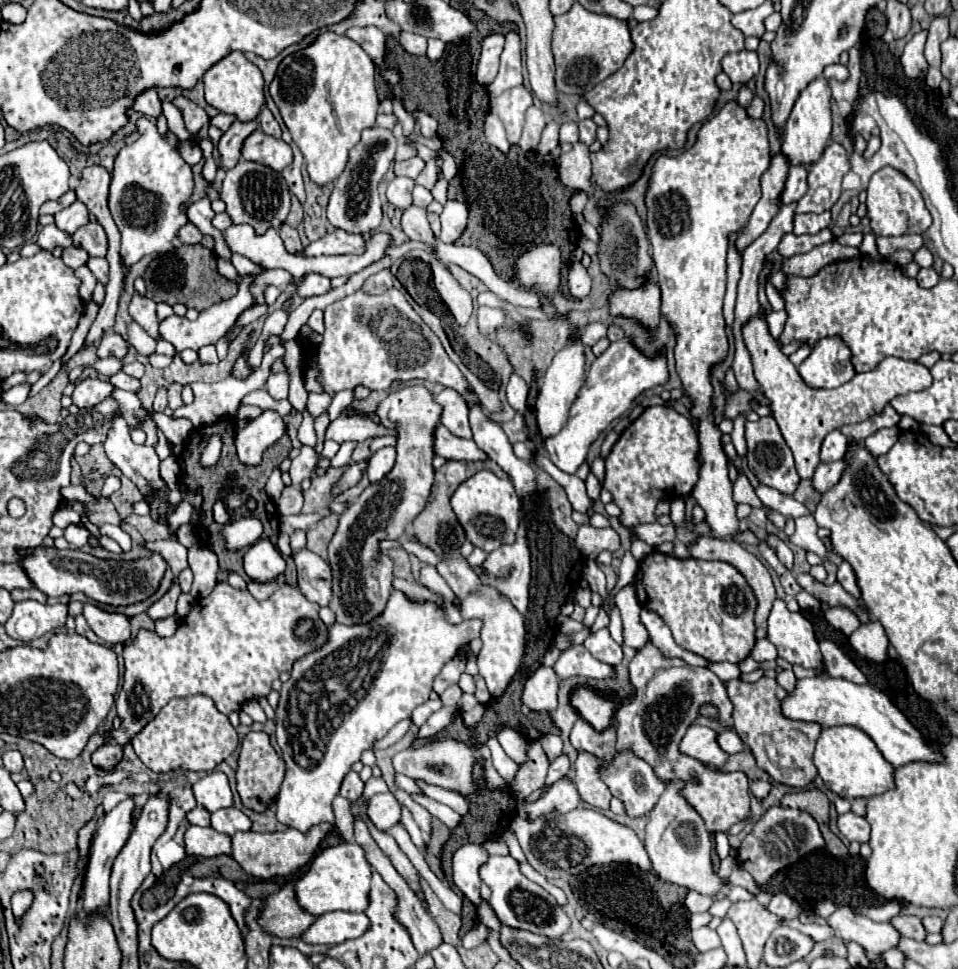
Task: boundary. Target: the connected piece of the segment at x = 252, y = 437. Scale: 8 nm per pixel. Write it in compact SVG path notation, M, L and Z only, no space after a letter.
M271 410L263 412L257 420L247 424L245 430L237 434L235 446L237 446L239 460L251 466L259 464L263 450L269 448L275 440L279 440L283 432L285 432L283 418Z

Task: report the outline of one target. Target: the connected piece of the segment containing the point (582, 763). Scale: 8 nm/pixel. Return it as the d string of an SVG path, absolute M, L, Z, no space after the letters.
M579 752L573 768L575 768L575 784L579 788L579 794L585 804L599 808L599 810L609 810L609 800L611 792L605 786L605 782L599 778L599 766L603 762L595 758L589 752Z

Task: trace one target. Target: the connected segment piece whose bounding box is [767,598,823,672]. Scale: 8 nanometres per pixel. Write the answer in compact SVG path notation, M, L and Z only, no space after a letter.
M779 598L773 602L773 610L769 614L767 638L789 664L801 664L817 672L823 670L823 656L813 624L803 614L789 612L785 602Z

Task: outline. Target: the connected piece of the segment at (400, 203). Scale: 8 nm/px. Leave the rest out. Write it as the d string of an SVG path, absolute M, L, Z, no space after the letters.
M393 178L387 186L387 200L401 210L409 208L413 186L415 186L415 180L411 178Z

